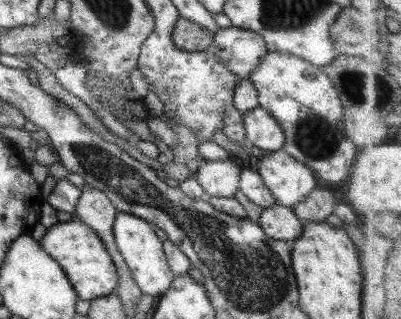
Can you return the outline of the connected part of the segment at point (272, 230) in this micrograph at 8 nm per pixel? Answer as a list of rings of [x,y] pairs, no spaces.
[[[277,204],[263,209],[258,225],[269,238],[286,243],[297,240],[304,229],[292,208]]]

